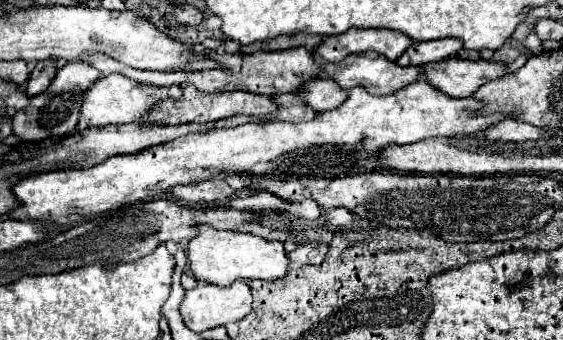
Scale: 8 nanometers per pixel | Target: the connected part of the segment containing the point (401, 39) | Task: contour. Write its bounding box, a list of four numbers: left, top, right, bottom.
[318,29,410,61]

